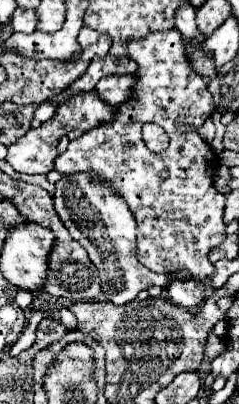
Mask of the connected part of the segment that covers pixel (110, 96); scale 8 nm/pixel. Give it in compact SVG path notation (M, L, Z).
M109 75L95 85L95 91L105 103L115 107L127 101L127 97L131 97L131 81L135 81L133 75L123 75L123 77Z

